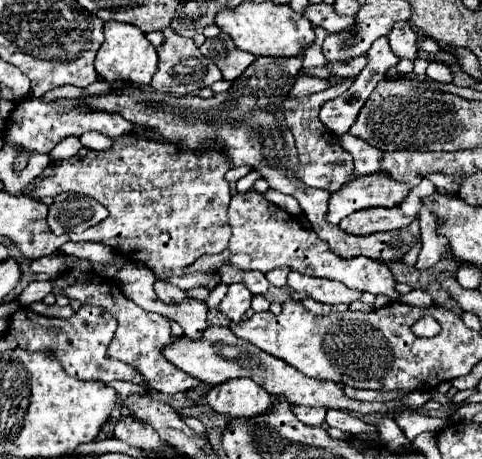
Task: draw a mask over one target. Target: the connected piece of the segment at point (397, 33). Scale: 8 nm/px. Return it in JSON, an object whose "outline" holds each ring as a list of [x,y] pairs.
{"outline":[[[407,22],[395,24],[393,32],[387,36],[391,50],[397,58],[407,58],[407,60],[417,60],[417,34],[407,26]]]}

